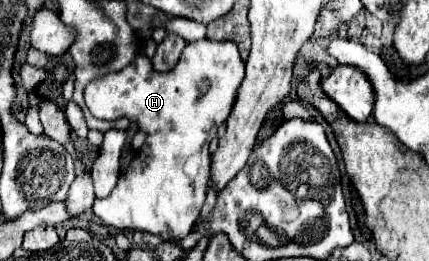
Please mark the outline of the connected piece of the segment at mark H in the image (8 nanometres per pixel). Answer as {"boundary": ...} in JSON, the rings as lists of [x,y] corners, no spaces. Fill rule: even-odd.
{"boundary":[[[201,39],[187,43],[182,51],[179,63],[165,73],[153,69],[151,59],[137,55],[135,61],[116,73],[97,77],[85,87],[85,103],[91,113],[99,119],[121,119],[127,117],[137,125],[139,131],[147,135],[141,155],[135,157],[133,165],[119,177],[115,189],[105,199],[95,199],[93,213],[111,227],[131,229],[131,231],[149,231],[161,239],[185,237],[191,233],[195,219],[199,217],[201,205],[205,201],[205,191],[211,175],[211,155],[203,153],[203,145],[215,137],[217,127],[231,113],[237,89],[243,81],[245,65],[239,57],[237,45],[233,41],[209,41]]]}

